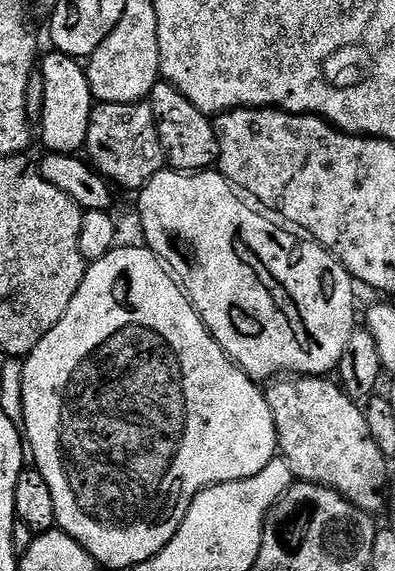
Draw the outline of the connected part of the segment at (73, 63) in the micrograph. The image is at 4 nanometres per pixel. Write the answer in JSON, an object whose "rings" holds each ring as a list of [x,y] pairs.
{"rings":[[[55,51],[49,53],[38,69],[46,83],[46,107],[42,107],[42,119],[38,122],[38,137],[44,140],[43,148],[47,152],[76,155],[88,144],[88,128],[94,104],[88,75],[85,66],[77,58]]]}

